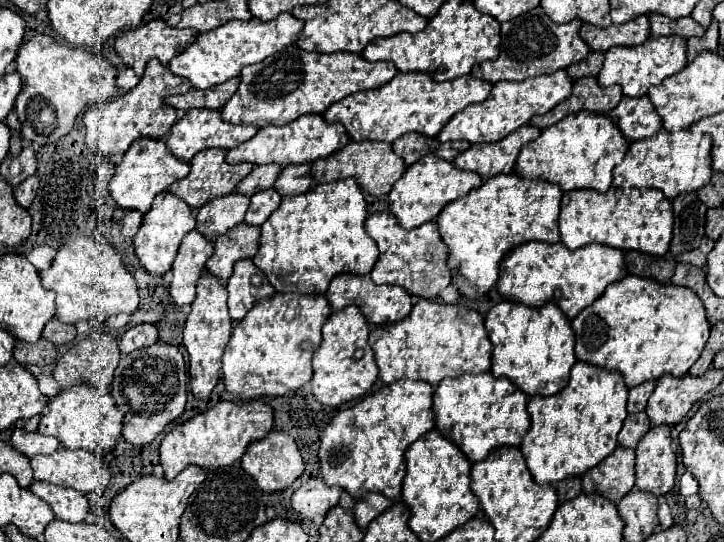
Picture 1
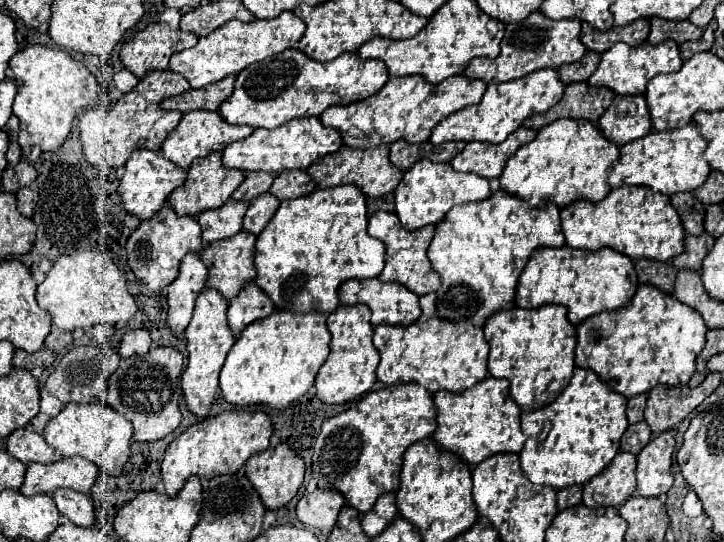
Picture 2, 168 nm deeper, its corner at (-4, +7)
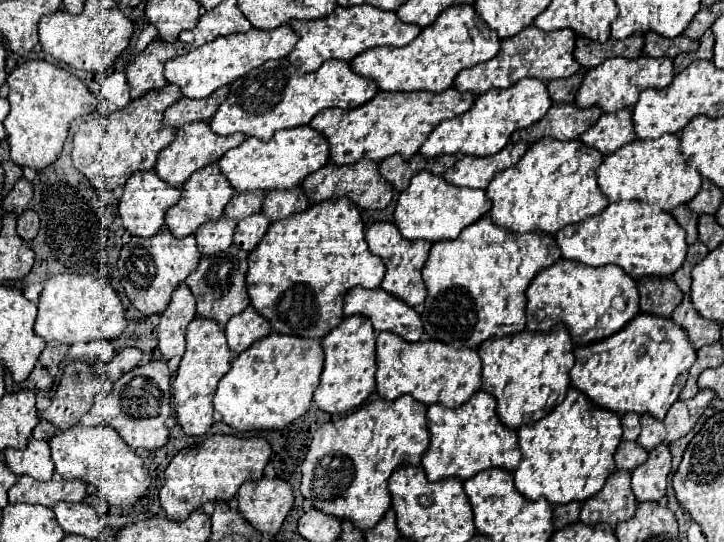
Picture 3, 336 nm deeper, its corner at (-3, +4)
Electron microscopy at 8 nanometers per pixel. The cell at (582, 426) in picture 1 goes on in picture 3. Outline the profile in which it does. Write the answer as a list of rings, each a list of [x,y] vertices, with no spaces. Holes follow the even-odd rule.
[[[568,389],[566,399],[544,419],[518,429],[522,461],[514,471],[516,489],[530,501],[544,497],[552,505],[586,501],[596,495],[614,473],[614,453],[622,439],[616,413],[592,407],[584,393]]]

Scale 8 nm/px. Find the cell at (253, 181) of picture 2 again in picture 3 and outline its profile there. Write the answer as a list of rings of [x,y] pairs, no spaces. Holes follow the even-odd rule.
[[[250,191],[250,193],[238,193],[232,197],[232,201],[228,203],[224,215],[228,219],[240,221],[252,213],[258,213],[262,209],[262,201],[264,201],[264,193],[262,191]]]

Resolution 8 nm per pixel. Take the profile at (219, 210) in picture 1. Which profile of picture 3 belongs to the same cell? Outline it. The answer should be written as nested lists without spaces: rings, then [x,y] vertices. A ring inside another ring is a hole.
[[[226,217],[200,225],[196,231],[196,243],[202,257],[226,251],[232,245],[234,229],[236,229],[236,221],[226,219]]]

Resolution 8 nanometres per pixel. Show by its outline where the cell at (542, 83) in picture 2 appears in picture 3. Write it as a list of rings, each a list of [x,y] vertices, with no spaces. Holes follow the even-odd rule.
[[[520,79],[508,89],[488,91],[474,99],[474,105],[454,119],[442,121],[432,135],[420,147],[420,155],[438,157],[438,155],[472,155],[472,157],[488,157],[496,155],[510,141],[510,135],[518,129],[530,127],[540,121],[544,113],[550,109],[552,101],[546,85],[540,79]]]

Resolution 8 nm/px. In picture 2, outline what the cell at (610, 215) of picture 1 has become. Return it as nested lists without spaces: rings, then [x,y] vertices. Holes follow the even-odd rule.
[[[647,186],[613,188],[601,202],[577,200],[561,210],[561,226],[567,246],[579,250],[599,250],[609,246],[633,260],[671,260],[683,252],[683,226],[670,197]]]

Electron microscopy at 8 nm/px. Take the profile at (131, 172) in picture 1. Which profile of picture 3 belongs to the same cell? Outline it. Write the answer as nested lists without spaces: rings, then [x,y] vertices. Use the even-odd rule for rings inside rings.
[[[138,171],[124,185],[124,195],[118,205],[124,229],[134,237],[144,237],[144,239],[156,235],[156,231],[160,231],[160,227],[164,225],[166,211],[172,205],[176,205],[178,199],[180,199],[180,189],[164,183],[154,171]]]

